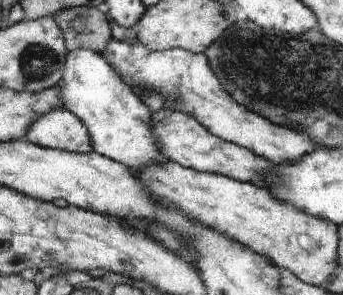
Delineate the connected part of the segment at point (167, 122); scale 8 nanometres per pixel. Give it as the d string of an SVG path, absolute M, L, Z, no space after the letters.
M168 109L152 113L154 132L158 137L159 147L167 159L198 172L221 174L237 181L252 183L260 188L267 188L270 185L274 164L268 159L254 154L250 149L217 137L185 111Z

